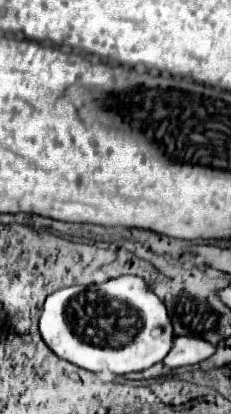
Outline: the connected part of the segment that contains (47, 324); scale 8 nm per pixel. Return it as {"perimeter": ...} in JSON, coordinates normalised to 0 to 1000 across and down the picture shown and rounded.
{"perimeter":[[[515,667],[446,686],[299,691],[229,705],[195,725],[169,802],[255,865],[385,899],[481,899],[506,908],[636,894],[714,860],[706,879],[775,889],[861,879],[931,855],[931,836],[879,826],[879,816],[766,812],[749,836],[749,787],[723,744],[602,667]]]}

